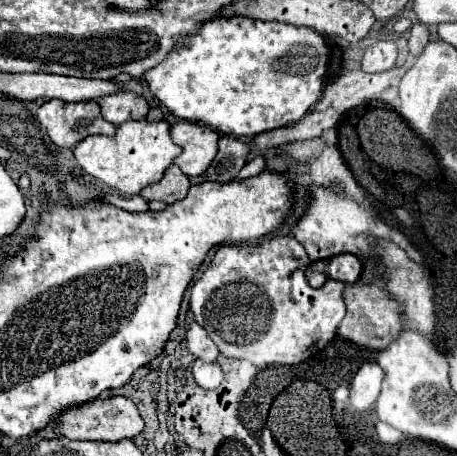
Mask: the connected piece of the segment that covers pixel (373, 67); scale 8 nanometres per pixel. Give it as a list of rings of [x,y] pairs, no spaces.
[[[382,39],[376,45],[368,47],[362,57],[362,69],[368,73],[380,73],[394,67],[398,57],[398,47],[392,39]]]

